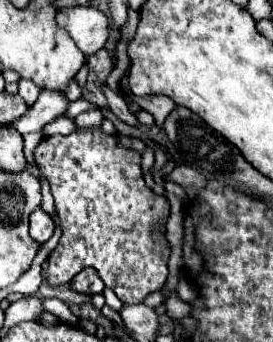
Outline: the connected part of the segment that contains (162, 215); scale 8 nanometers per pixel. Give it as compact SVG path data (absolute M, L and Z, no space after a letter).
M91 129L83 133L75 131L67 137L45 137L35 149L35 161L51 185L55 209L63 227L63 237L55 251L49 255L47 283L67 283L83 267L93 267L97 269L103 283L111 287L123 303L139 303L149 293L163 289L165 279L169 275L167 261L171 255L171 245L167 241L165 231L169 219L169 201L167 197L153 193L145 185L141 173L141 155L137 151L121 147L115 135L107 137L101 133L101 129Z

